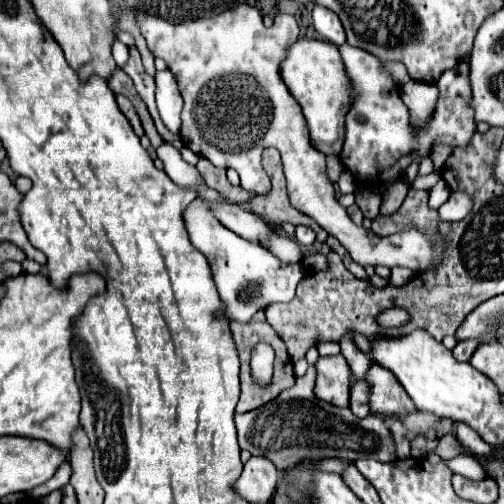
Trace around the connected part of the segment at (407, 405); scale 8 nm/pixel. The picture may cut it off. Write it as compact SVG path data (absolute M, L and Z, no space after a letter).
M372 362L366 380L370 386L368 402L376 414L408 414L408 410L414 410L412 400L390 370Z

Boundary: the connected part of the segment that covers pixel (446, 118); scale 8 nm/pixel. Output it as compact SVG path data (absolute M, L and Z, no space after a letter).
M342 44L340 54L346 64L346 72L352 78L352 98L354 104L346 116L346 140L340 152L344 168L358 180L358 184L368 184L378 178L384 182L394 182L402 178L406 168L412 162L422 162L432 154L436 146L466 148L476 132L474 110L470 106L472 90L468 80L468 64L460 62L458 66L444 71L435 82L439 89L439 98L435 111L424 130L416 130L410 124L408 108L400 98L398 86L392 82L390 74L382 68L382 62L376 60L366 50Z

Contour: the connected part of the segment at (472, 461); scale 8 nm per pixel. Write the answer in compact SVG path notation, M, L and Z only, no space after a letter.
M459 455L448 461L448 467L455 474L460 474L475 481L480 481L486 477L483 467L474 456Z

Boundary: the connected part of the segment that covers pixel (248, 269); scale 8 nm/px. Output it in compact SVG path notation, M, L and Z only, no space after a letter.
M202 198L190 202L182 216L190 242L206 256L212 268L220 298L222 302L226 302L228 320L248 322L256 314L256 310L266 308L274 302L290 302L294 298L296 284L304 278L302 266L284 266L282 262L276 262L276 258L268 254L268 250L262 250L260 244L248 242L230 232L220 224L220 220L212 214L208 202Z

